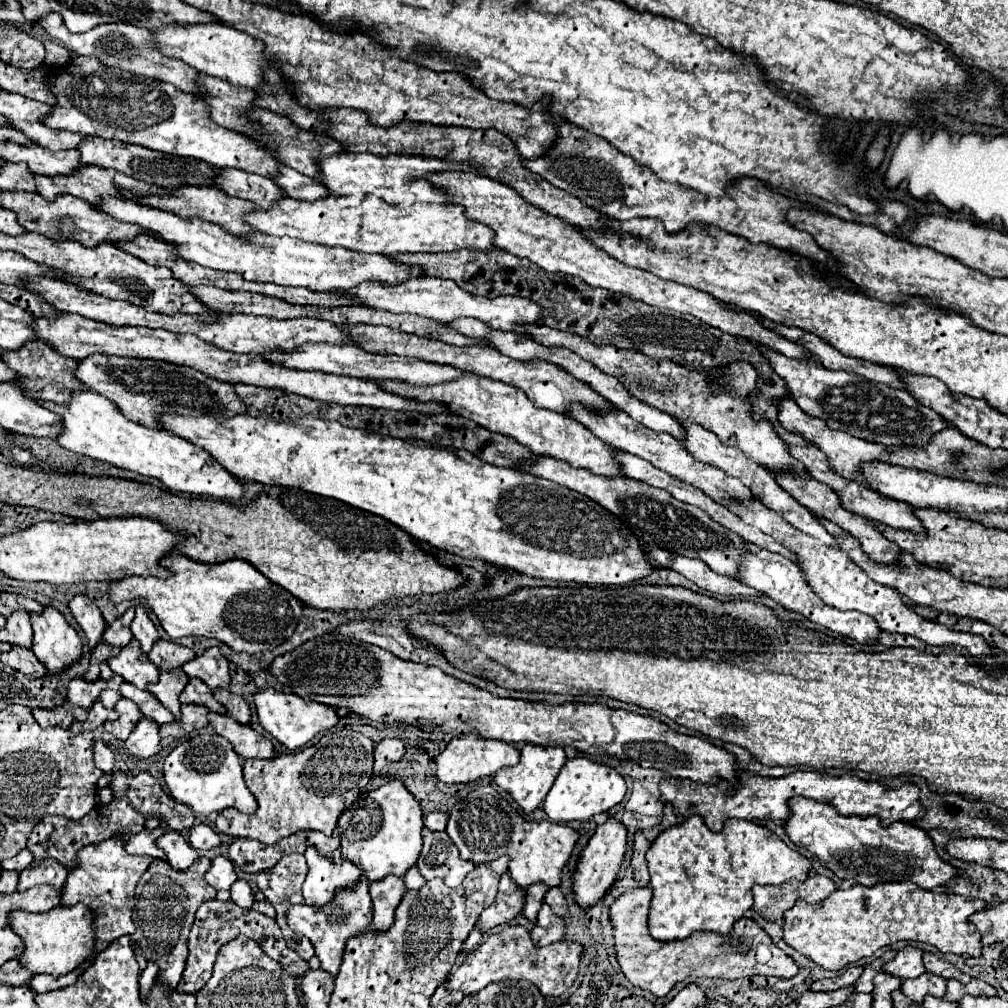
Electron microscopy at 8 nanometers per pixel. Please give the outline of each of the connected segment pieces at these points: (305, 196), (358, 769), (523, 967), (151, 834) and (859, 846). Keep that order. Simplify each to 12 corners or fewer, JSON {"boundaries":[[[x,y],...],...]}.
{"boundaries":[[[280,167],[276,183],[292,199],[318,201],[330,195],[320,181]],[[326,731],[272,759],[246,759],[258,809],[216,829],[276,843],[332,835],[368,785],[374,743]],[[530,929],[488,935],[446,979],[470,995],[526,979],[558,997],[578,977],[584,945],[538,947]],[[166,827],[144,829],[136,835],[116,835],[124,839],[130,855],[150,855],[166,859],[156,847],[156,839]],[[790,799],[790,841],[840,879],[940,889],[956,869],[912,823]]]}

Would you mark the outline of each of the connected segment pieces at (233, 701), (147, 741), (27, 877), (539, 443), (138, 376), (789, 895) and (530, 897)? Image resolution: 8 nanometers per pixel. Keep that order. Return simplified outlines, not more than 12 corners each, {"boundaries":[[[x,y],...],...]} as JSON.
{"boundaries":[[[226,687],[214,697],[238,723],[250,723],[250,707],[240,695]],[[142,717],[124,745],[136,757],[152,757],[173,741],[158,723]],[[56,859],[32,863],[20,873],[18,891],[40,885],[60,889],[68,869]],[[468,375],[414,387],[488,431],[596,475],[624,477],[616,447],[512,385]],[[110,355],[76,377],[132,421],[236,417],[230,383],[192,367]],[[798,883],[754,887],[754,911],[782,923]],[[528,887],[524,913],[532,923],[544,903],[548,887]]]}

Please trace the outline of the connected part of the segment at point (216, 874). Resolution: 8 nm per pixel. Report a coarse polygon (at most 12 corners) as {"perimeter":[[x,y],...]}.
{"perimeter":[[218,855],[206,873],[214,889],[230,889],[236,871],[230,859]]}

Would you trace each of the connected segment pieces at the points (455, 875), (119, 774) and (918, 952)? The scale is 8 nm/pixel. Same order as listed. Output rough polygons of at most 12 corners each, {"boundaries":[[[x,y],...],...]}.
{"boundaries":[[[424,831],[424,879],[458,887],[474,869],[446,831]],[[112,771],[108,787],[114,793],[126,791],[128,773]],[[906,945],[884,965],[902,979],[926,973],[922,949]]]}

